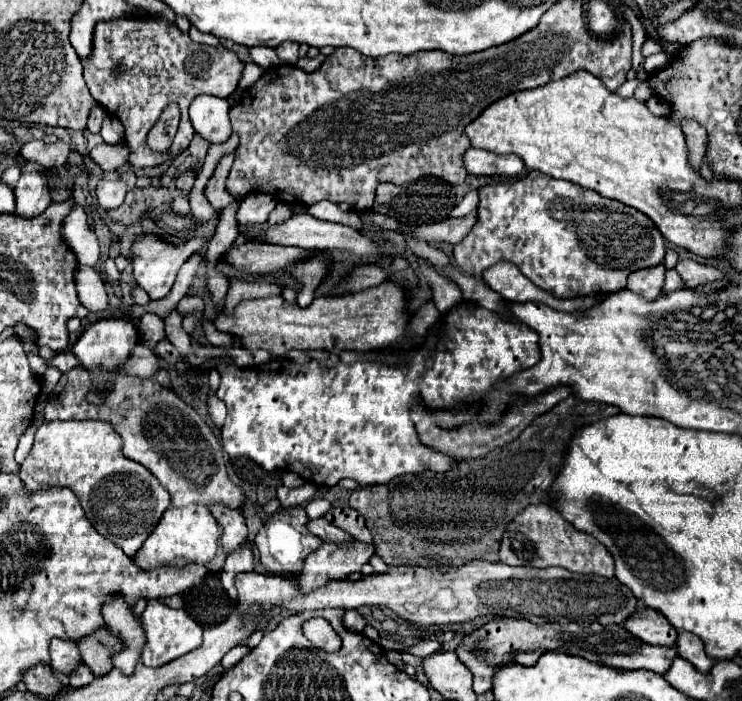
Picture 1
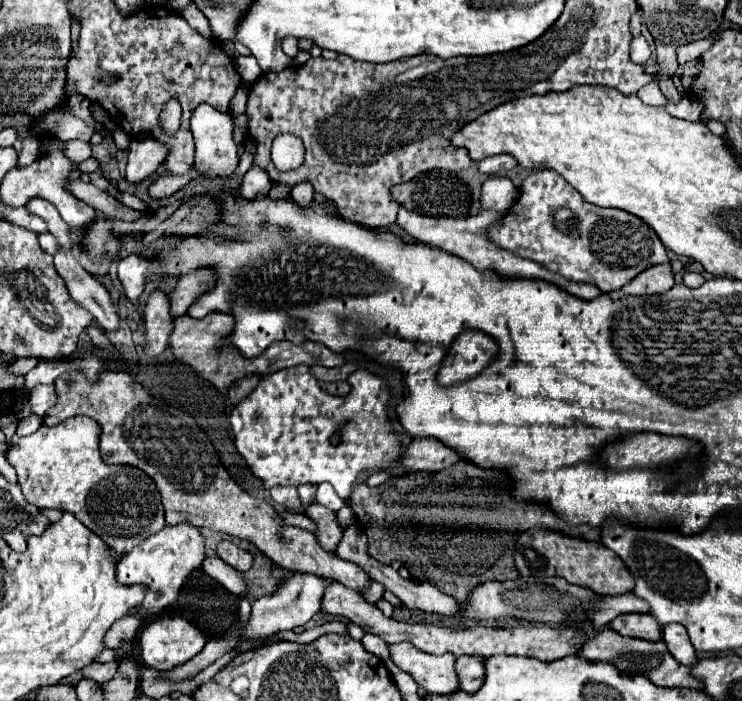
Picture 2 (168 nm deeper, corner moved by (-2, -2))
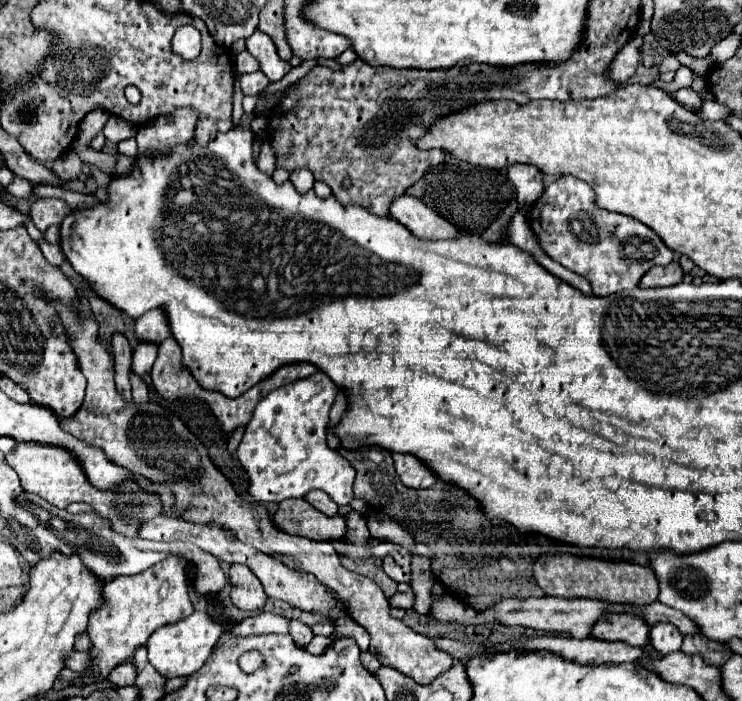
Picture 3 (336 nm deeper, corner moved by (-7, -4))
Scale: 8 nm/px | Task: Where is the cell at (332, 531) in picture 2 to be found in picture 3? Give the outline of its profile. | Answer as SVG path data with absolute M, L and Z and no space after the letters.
M351 510L347 514L347 524L349 524L349 536L347 536L349 544L367 544L369 542L371 534L367 530L367 516L365 514Z

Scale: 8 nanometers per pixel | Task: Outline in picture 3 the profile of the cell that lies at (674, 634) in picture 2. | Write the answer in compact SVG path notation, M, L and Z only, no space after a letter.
M655 622L651 624L649 630L649 644L661 652L661 654L671 654L681 648L683 636L677 632L677 628L669 622Z

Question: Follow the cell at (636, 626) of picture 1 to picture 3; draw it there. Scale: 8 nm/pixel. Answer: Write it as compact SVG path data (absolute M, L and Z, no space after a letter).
M603 614L591 628L591 638L599 640L621 640L629 646L645 646L649 642L649 626L631 614Z

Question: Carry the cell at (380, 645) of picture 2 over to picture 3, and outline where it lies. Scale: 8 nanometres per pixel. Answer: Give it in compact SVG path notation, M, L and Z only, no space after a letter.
M347 616L345 618L337 618L333 620L333 638L355 638L357 640L357 646L367 652L369 650L369 634L359 626L359 624L353 624L353 620L349 620Z

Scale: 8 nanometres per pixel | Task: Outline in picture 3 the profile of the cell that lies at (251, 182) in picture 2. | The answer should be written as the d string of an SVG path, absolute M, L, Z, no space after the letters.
M267 140L261 146L261 154L257 158L257 166L265 174L273 174L275 172L275 150L271 148L271 144Z

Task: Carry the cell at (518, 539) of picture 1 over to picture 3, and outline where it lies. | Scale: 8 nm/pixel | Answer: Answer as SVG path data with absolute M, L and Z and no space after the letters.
M569 554L555 556L539 556L533 564L535 580L543 588L547 596L559 598L591 598L591 600L607 600L613 604L651 604L657 600L659 582L651 568L629 564L629 562L605 562L595 558L577 558Z

